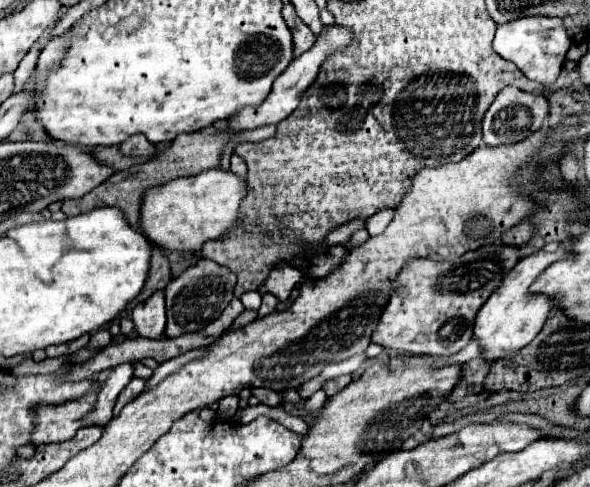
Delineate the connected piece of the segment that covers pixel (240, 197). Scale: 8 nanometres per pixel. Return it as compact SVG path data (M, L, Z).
M206 170L194 178L178 178L166 186L150 188L142 202L142 228L148 238L168 250L198 250L208 240L222 240L240 222L240 204L248 196L246 178L232 170Z

